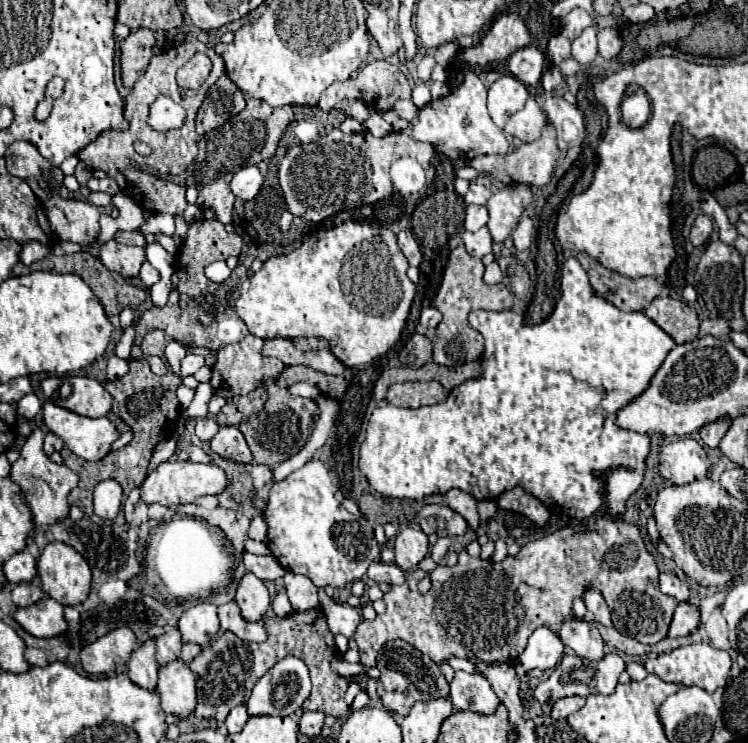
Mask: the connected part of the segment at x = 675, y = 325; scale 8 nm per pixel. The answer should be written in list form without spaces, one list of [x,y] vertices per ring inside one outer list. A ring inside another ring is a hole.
[[[658,296],[650,302],[644,314],[650,320],[654,320],[676,344],[686,344],[698,338],[700,328],[698,314],[682,300],[670,296]]]

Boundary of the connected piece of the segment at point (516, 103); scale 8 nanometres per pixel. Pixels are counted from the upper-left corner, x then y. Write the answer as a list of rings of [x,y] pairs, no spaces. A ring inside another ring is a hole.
[[[504,74],[500,76],[490,88],[488,88],[488,110],[496,126],[504,126],[504,122],[518,110],[524,108],[528,100],[528,90],[526,86],[510,76]]]

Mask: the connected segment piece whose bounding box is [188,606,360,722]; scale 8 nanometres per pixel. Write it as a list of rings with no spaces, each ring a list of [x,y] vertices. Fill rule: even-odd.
[[[316,606],[308,612],[294,612],[286,618],[266,618],[266,630],[268,640],[254,644],[244,642],[232,632],[224,632],[216,636],[210,644],[202,646],[202,652],[188,664],[190,670],[196,674],[196,688],[198,688],[198,704],[194,714],[198,718],[214,718],[214,720],[226,720],[228,712],[244,704],[254,688],[254,684],[266,674],[268,666],[274,666],[274,662],[282,660],[284,656],[292,654],[302,658],[308,664],[312,689],[309,697],[302,704],[302,710],[316,710],[322,714],[330,714],[336,718],[342,718],[348,714],[348,704],[344,702],[344,692],[352,682],[360,684],[358,676],[344,678],[336,674],[330,666],[330,662],[336,658],[336,646],[334,646],[334,634],[330,632],[326,624],[326,614],[322,612],[322,606]]]

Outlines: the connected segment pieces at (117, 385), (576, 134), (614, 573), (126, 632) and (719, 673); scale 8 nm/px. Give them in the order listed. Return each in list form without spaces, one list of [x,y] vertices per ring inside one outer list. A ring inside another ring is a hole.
[[[152,330],[144,336],[142,344],[140,344],[140,350],[144,354],[142,360],[130,360],[130,372],[126,376],[122,376],[120,380],[114,380],[114,382],[106,382],[104,388],[112,394],[114,398],[114,404],[112,404],[112,410],[132,428],[134,432],[134,440],[122,450],[124,456],[116,456],[120,452],[110,452],[106,454],[102,460],[98,462],[86,462],[86,460],[78,460],[68,448],[64,448],[60,454],[64,458],[64,464],[68,468],[72,468],[74,472],[78,472],[80,476],[80,484],[78,488],[74,488],[74,492],[70,492],[68,496],[68,502],[70,504],[76,504],[88,518],[96,518],[94,512],[92,512],[92,490],[98,482],[106,480],[106,478],[114,478],[120,482],[120,486],[124,488],[124,496],[132,490],[132,488],[138,488],[142,484],[142,480],[146,478],[148,474],[148,462],[152,458],[152,450],[154,446],[168,438],[174,428],[176,428],[176,420],[178,420],[178,408],[180,408],[180,402],[178,402],[178,396],[176,396],[176,388],[182,384],[180,376],[168,368],[168,372],[164,376],[156,376],[152,374],[152,370],[148,368],[148,362],[146,358],[150,354],[156,354],[164,360],[167,367],[170,367],[167,363],[164,346],[168,344],[168,338],[166,338],[166,332],[164,330]],[[118,462],[124,462],[124,464],[118,464]]]
[[[552,96],[552,98],[546,98],[542,112],[544,112],[548,124],[552,124],[556,128],[560,150],[568,150],[570,146],[582,144],[582,140],[586,136],[584,118],[582,118],[582,112],[574,104],[566,102],[560,96]]]
[[[600,518],[588,524],[566,526],[528,542],[512,558],[508,576],[506,562],[490,564],[474,560],[462,550],[454,568],[440,564],[430,572],[432,588],[426,596],[418,594],[416,588],[422,578],[424,570],[420,568],[406,574],[402,586],[392,586],[384,594],[386,612],[374,620],[362,620],[356,628],[354,640],[364,666],[374,666],[376,652],[384,642],[396,638],[428,654],[436,664],[442,664],[450,656],[468,658],[472,654],[486,662],[498,660],[512,664],[524,652],[530,634],[538,626],[548,626],[558,632],[562,618],[572,616],[574,596],[582,596],[586,588],[598,588],[612,610],[614,628],[634,638],[636,626],[636,640],[642,644],[656,644],[666,638],[674,608],[678,606],[676,598],[660,592],[658,568],[644,546],[638,526],[622,518]],[[520,604],[524,610],[522,626]]]
[[[120,626],[96,642],[88,644],[80,652],[82,668],[88,674],[108,674],[114,672],[116,666],[126,664],[130,658],[130,652],[138,646],[138,640],[134,632],[126,626]]]
[[[700,642],[700,644],[680,646],[668,654],[660,654],[652,662],[650,670],[666,682],[676,682],[676,684],[684,684],[684,686],[700,686],[706,692],[714,692],[716,688],[726,686],[726,682],[730,678],[730,666],[732,666],[732,660],[726,650],[718,650],[706,642]]]

